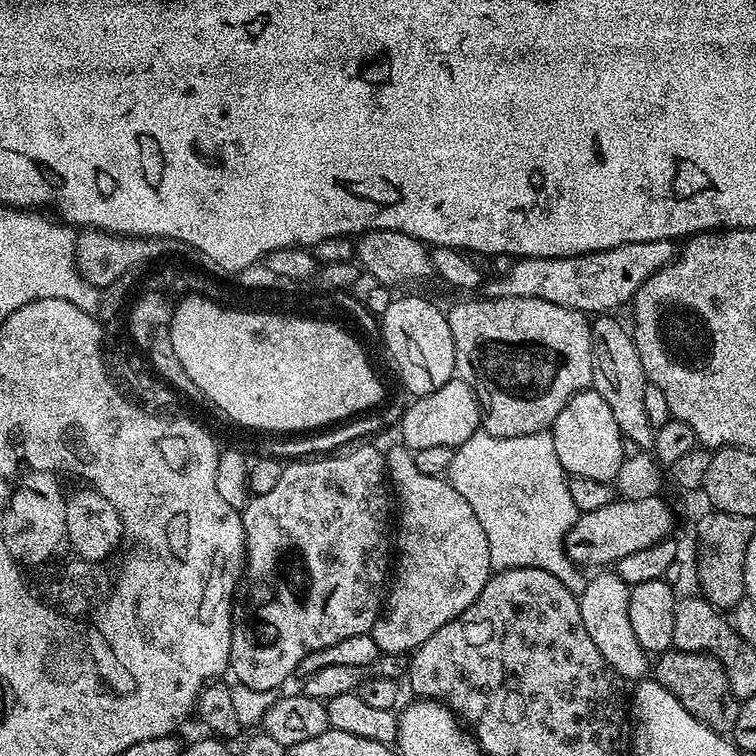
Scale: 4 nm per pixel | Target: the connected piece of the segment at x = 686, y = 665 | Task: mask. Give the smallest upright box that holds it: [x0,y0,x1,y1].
[654,650,741,734]

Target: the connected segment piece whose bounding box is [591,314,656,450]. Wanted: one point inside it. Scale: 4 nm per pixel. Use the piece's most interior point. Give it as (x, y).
(617, 374)

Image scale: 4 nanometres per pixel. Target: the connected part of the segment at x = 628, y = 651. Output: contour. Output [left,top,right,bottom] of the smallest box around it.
[578,570,650,682]

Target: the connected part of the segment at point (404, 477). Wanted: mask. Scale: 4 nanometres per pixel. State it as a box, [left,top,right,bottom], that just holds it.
[370,442,494,654]

